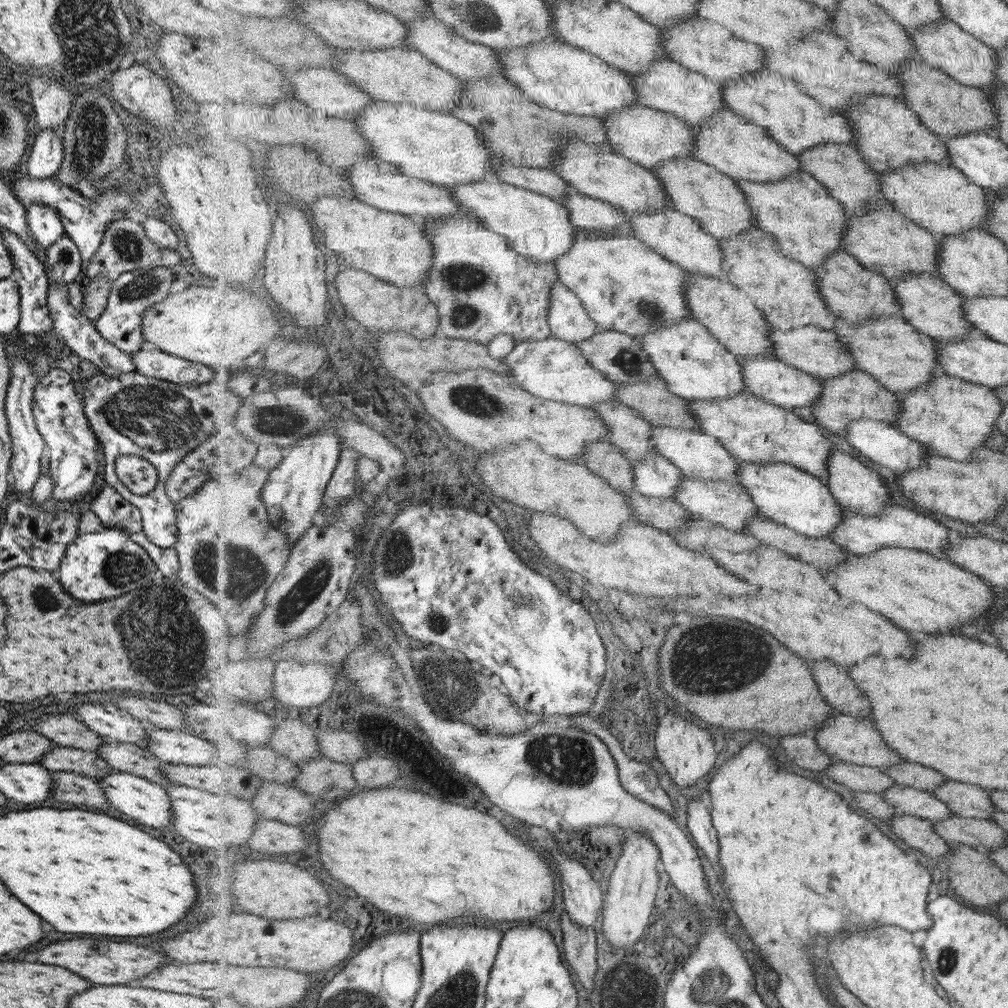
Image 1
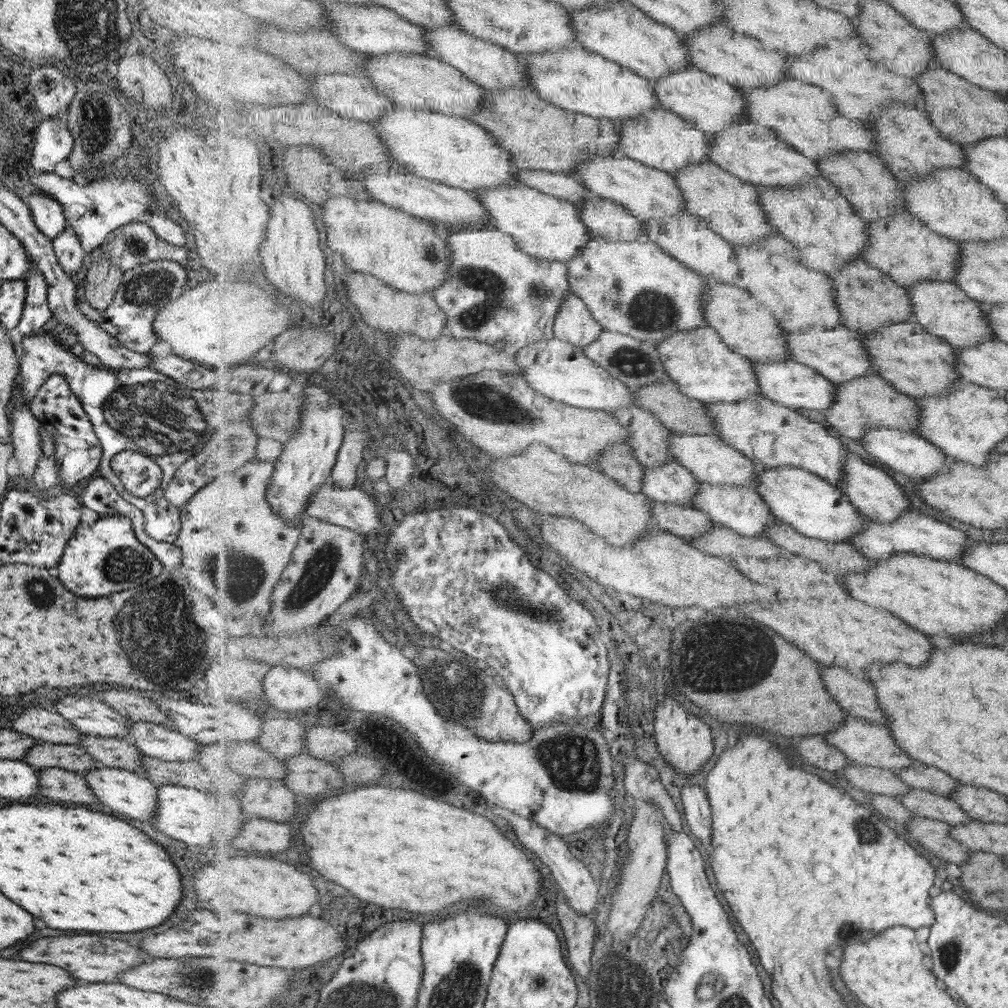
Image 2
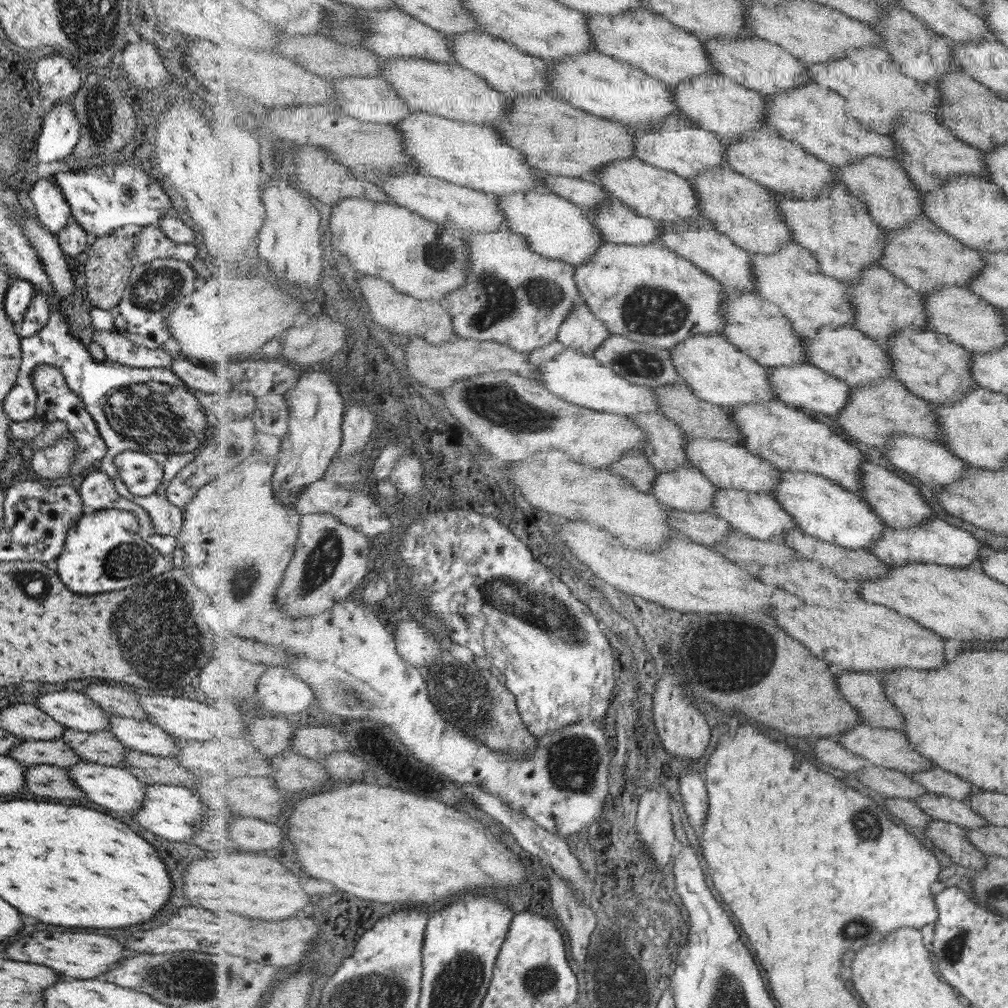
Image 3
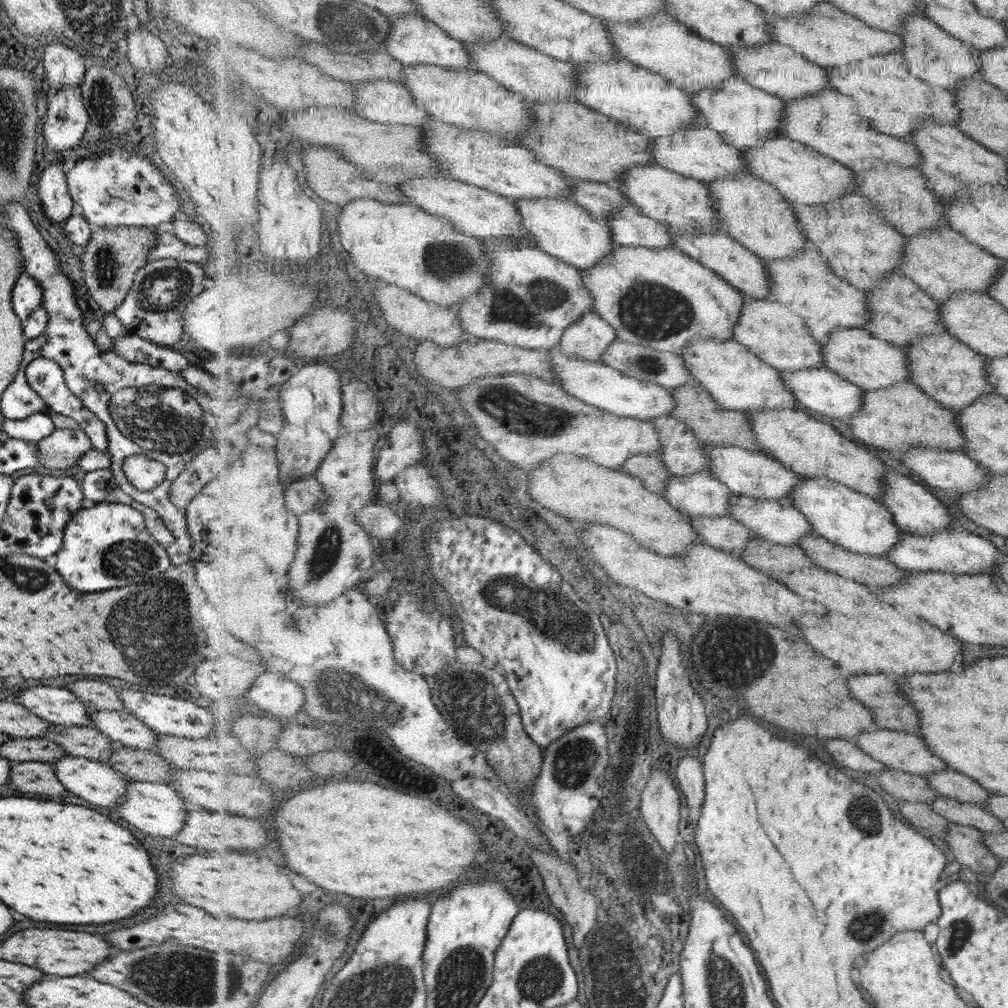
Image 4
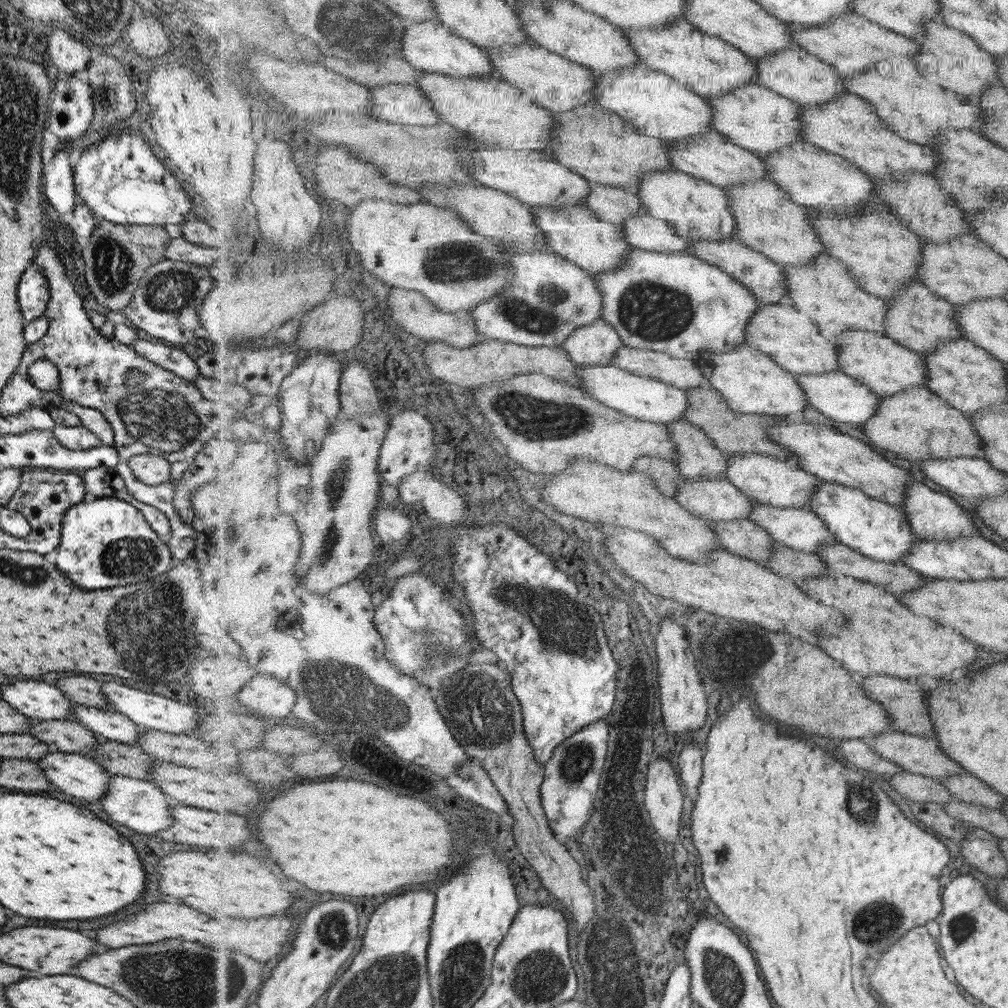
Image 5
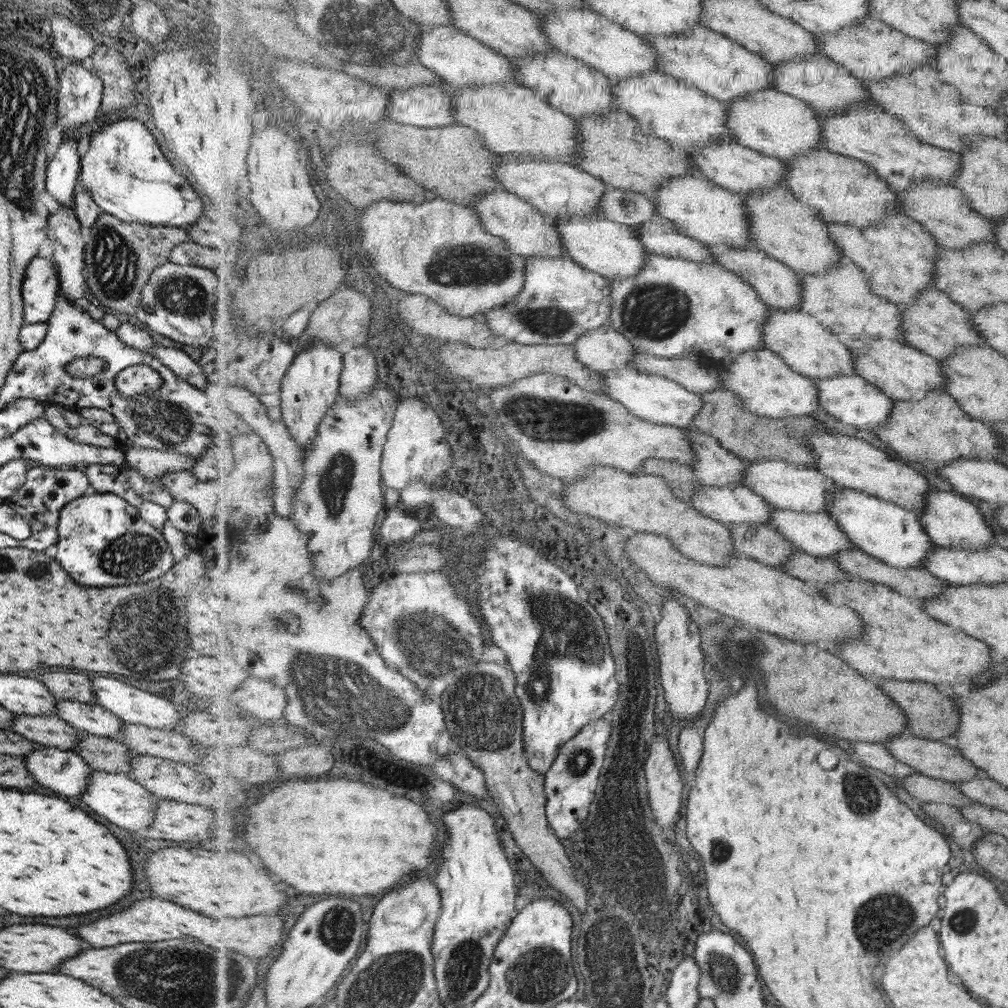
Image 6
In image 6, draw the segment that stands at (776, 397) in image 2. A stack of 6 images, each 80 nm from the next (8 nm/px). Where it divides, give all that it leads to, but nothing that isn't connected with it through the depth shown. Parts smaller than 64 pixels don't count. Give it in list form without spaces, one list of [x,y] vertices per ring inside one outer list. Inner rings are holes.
[[[859,374],[817,378],[816,385],[819,389],[822,408],[844,424],[875,431],[878,426],[886,423],[894,411],[896,400]]]

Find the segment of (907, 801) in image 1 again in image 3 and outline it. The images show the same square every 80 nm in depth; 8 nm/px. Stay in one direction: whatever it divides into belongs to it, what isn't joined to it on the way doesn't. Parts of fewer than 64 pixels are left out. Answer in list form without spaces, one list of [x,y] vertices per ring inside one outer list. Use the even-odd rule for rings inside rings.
[[[930,791],[920,798],[913,798],[912,801],[927,814],[941,821],[960,824],[967,829],[981,828],[987,825],[984,816],[979,816],[967,801],[952,799]]]

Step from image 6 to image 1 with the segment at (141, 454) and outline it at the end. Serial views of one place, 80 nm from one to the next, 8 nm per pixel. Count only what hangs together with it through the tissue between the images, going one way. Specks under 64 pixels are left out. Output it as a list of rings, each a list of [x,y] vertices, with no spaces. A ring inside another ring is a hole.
[[[119,455],[114,462],[117,479],[136,496],[145,496],[157,485],[156,468],[141,455]]]

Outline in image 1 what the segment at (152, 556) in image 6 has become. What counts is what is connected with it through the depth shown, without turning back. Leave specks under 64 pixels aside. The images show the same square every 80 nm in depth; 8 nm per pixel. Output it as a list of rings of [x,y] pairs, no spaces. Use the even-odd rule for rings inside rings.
[[[103,524],[96,531],[76,535],[65,548],[57,572],[63,590],[83,602],[99,602],[125,594],[158,575],[155,563],[139,544],[131,540],[123,527],[105,527]]]

